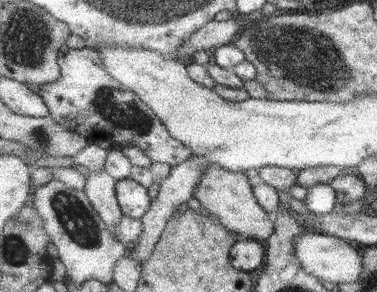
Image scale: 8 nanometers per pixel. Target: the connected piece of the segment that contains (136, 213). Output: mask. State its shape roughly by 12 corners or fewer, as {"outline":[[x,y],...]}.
{"outline":[[131,178],[118,181],[124,216],[139,220],[150,212],[149,189]]}

